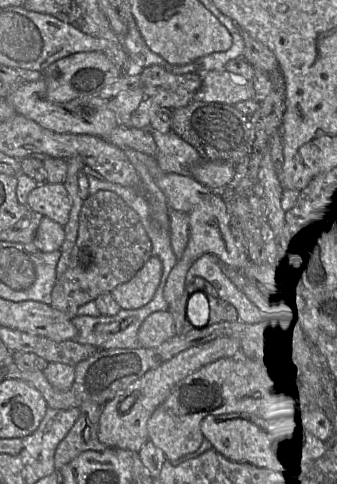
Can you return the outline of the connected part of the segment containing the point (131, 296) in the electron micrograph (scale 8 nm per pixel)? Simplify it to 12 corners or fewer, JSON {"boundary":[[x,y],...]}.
{"boundary":[[154,255],[109,294],[122,309],[155,295],[162,262]]}

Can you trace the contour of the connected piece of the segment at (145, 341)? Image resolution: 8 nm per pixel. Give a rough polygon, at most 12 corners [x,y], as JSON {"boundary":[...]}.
{"boundary":[[168,310],[144,319],[141,348],[155,348],[175,334]]}

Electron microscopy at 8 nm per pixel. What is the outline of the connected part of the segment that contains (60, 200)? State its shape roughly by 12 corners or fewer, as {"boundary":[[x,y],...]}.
{"boundary":[[39,183],[26,206],[64,226],[70,197],[62,183]]}

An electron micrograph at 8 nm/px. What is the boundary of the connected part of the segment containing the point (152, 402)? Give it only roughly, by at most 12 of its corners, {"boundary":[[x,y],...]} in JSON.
{"boundary":[[236,338],[188,348],[106,402],[98,439],[138,453],[173,387],[240,354]]}

